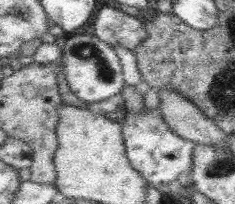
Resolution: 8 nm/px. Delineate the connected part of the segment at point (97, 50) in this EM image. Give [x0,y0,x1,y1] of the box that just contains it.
[61,35,128,103]

